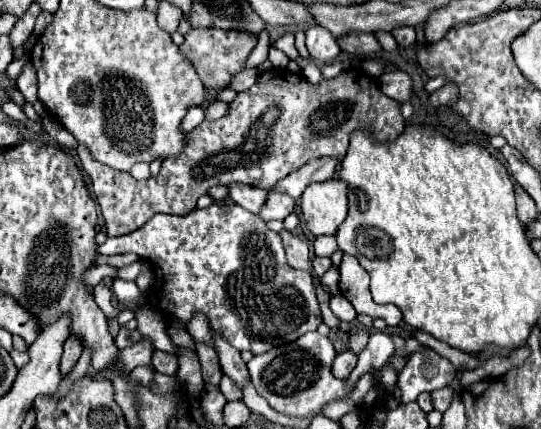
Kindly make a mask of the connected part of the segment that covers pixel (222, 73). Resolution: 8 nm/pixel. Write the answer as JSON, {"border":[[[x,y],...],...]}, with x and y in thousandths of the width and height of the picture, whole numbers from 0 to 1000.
{"border":[[[353,68],[342,82],[342,100],[331,110],[342,133],[360,152],[368,184],[379,203],[390,207],[412,207],[434,170],[442,170],[453,156],[453,138],[475,105],[475,82],[464,82],[457,72],[427,72],[427,68]]]}

